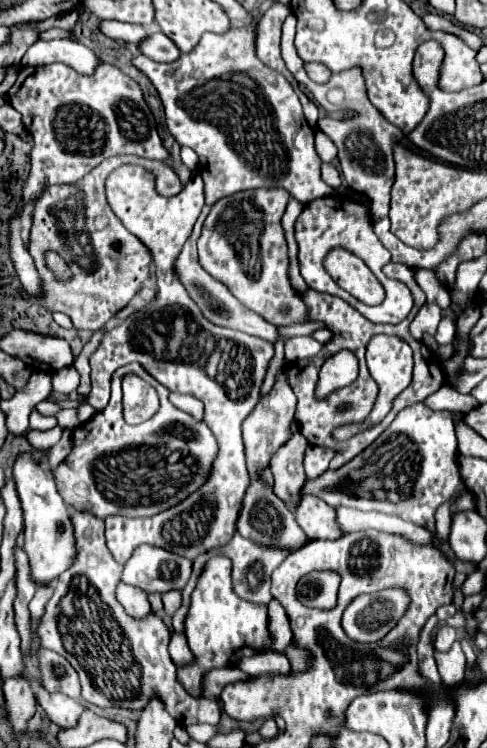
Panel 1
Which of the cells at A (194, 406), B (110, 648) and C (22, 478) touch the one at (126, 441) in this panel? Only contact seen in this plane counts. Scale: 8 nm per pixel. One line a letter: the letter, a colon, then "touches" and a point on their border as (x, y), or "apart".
A: touches (182, 409)
B: touches (89, 513)
C: touches (57, 491)

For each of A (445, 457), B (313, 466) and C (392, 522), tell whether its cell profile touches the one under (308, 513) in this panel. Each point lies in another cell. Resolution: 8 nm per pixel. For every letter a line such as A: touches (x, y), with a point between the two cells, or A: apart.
A: touches (320, 498)
B: apart
C: touches (336, 523)

